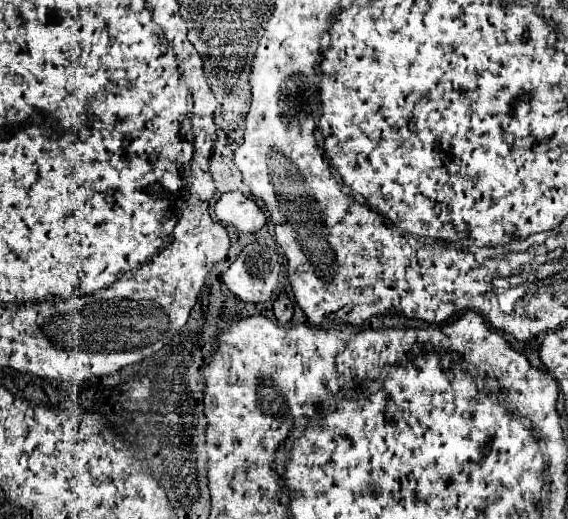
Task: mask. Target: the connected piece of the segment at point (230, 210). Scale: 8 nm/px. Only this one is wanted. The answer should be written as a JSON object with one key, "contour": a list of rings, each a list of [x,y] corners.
{"contour":[[[227,192],[215,204],[217,220],[223,226],[233,226],[239,234],[257,234],[265,226],[265,214],[255,200],[241,192]]]}

